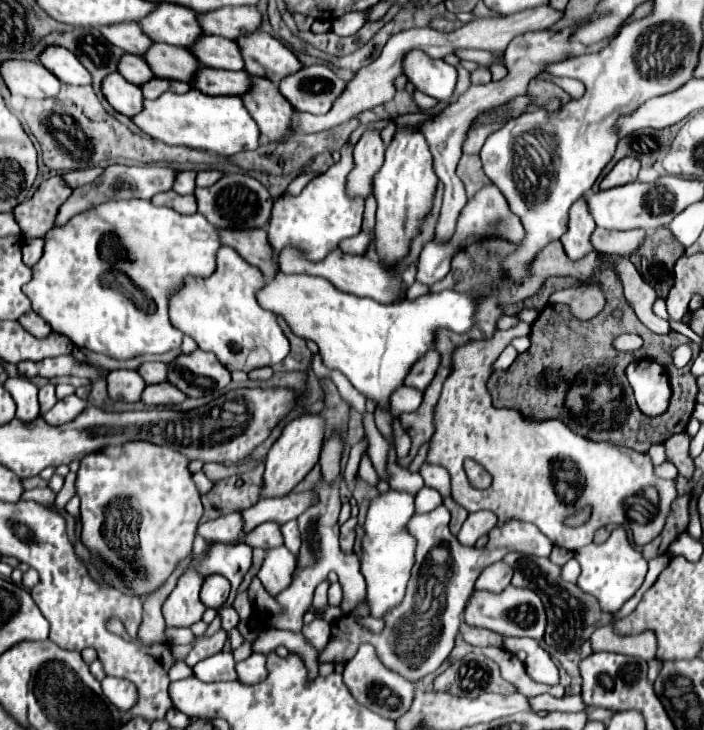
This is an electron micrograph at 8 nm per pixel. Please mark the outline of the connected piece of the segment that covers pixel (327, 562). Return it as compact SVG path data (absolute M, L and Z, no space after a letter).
M340 477L334 483L326 483L324 479L320 479L316 483L316 487L312 489L312 493L316 495L316 501L298 517L298 527L302 533L302 547L300 547L296 571L292 575L292 583L288 585L288 589L280 591L274 597L274 601L282 607L282 613L258 611L258 617L264 625L274 625L276 629L302 629L302 625L304 625L302 617L312 607L314 589L320 581L324 581L328 577L330 571L338 573L339 583L342 585L343 600L340 608L344 614L350 613L358 605L358 601L364 601L366 583L360 573L360 561L358 561L356 553L344 553L338 543L338 537L340 537L340 525L338 525L340 493L338 491L340 491Z

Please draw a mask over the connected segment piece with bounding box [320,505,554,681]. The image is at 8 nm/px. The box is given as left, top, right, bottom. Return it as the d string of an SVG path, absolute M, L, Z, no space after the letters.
M440 505L430 513L422 513L412 517L408 523L408 531L416 537L416 565L412 569L408 593L404 597L404 605L400 609L392 609L386 621L386 629L380 635L374 635L366 629L362 629L352 615L344 615L332 625L330 643L326 649L320 651L320 661L332 661L332 663L346 663L354 657L360 643L368 641L376 647L376 653L388 669L404 675L408 681L422 679L424 675L436 671L444 659L450 655L454 647L454 639L458 635L458 625L462 621L464 609L468 605L468 597L474 593L474 583L482 569L494 561L500 561L504 553L520 551L536 557L548 557L552 551L552 543L534 529L534 525L528 525L524 521L510 519L500 527L494 527L494 537L482 547L464 547L458 543L458 539L448 529L450 511Z

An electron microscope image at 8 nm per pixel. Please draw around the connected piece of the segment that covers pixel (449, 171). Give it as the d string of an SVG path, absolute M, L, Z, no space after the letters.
M568 27L568 29L562 29L562 31L544 29L544 31L532 31L532 33L522 33L522 35L514 37L512 43L506 49L508 75L502 81L490 83L490 87L474 87L472 85L456 103L442 109L430 121L422 123L424 135L428 137L428 143L430 143L430 149L432 149L436 175L444 183L444 201L442 201L442 211L440 211L440 217L438 217L438 223L436 223L436 237L448 237L448 233L452 233L452 225L456 225L456 217L468 201L468 197L464 193L464 183L456 175L456 165L458 165L458 159L462 155L462 145L466 141L468 129L472 127L474 119L480 113L486 113L494 107L502 107L502 105L510 103L514 97L524 95L530 79L534 79L538 73L542 73L546 63L562 61L564 49L568 49L568 33L572 33L572 29L574 27Z

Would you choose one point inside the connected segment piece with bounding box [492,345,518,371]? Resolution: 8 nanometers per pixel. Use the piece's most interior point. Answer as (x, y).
(507, 357)

